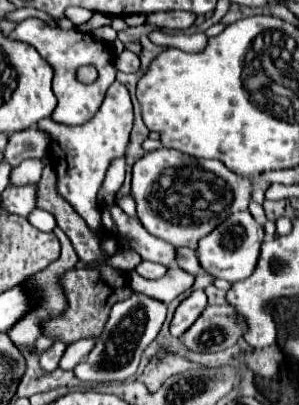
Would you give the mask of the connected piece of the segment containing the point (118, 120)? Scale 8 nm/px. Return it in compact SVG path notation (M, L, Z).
M114 81L108 91L106 97L98 109L98 113L86 123L86 125L62 125L48 119L42 119L38 123L40 129L44 129L46 133L50 133L52 143L50 143L50 153L52 153L52 161L56 165L56 175L58 175L58 191L60 195L64 195L64 199L68 199L68 203L72 203L72 207L84 217L84 221L88 223L88 227L94 233L102 231L102 221L100 221L100 205L96 201L96 193L106 177L106 171L112 163L112 159L122 157L128 145L128 137L132 131L132 101L128 95L128 89Z

